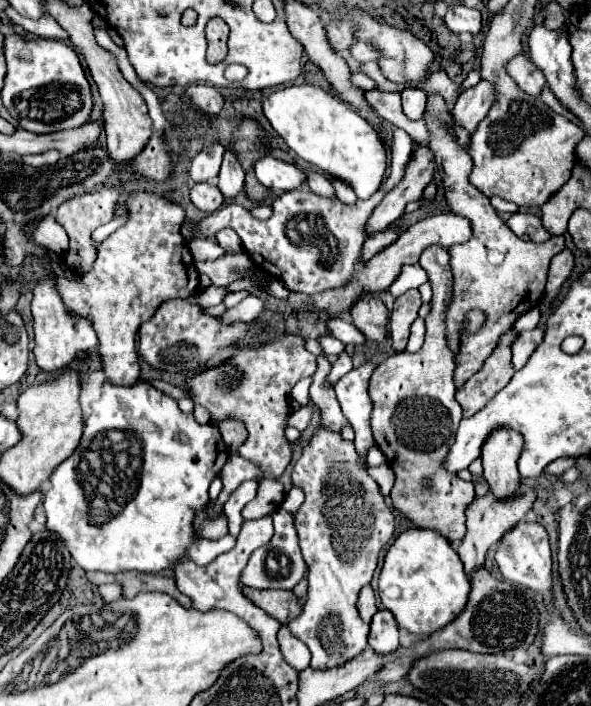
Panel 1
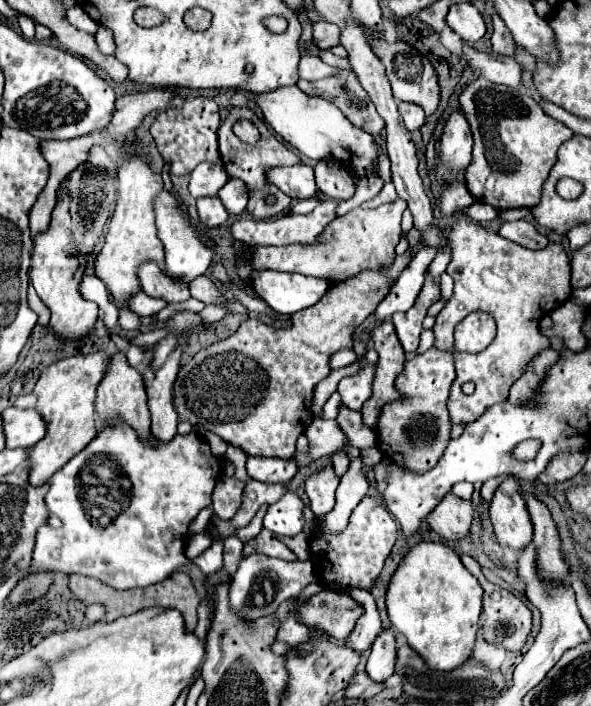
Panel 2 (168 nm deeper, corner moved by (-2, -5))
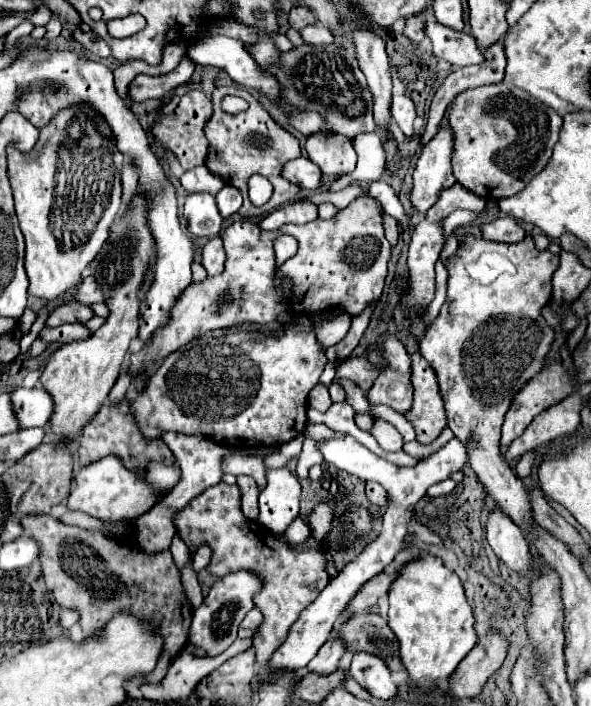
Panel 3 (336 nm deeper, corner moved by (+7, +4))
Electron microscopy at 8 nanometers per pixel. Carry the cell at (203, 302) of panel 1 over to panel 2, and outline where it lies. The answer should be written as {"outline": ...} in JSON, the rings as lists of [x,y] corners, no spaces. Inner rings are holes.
{"outline":[[[139,292],[139,294],[135,294],[135,298],[131,298],[131,310],[137,312],[139,316],[155,316],[165,306],[167,306],[167,302],[163,298],[147,296],[145,292]]]}

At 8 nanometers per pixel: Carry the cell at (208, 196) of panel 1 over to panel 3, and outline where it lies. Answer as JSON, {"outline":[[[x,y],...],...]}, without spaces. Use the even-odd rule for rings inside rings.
{"outline":[[[192,193],[184,203],[186,229],[194,237],[216,237],[222,227],[222,217],[216,209],[216,201],[206,193]]]}

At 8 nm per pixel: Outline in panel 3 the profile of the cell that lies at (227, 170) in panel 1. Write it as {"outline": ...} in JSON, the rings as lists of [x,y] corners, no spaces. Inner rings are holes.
{"outline":[[[224,185],[218,195],[216,195],[216,205],[218,205],[218,211],[224,219],[232,217],[234,213],[238,213],[240,205],[242,205],[242,195],[236,187],[230,187],[230,185]]]}

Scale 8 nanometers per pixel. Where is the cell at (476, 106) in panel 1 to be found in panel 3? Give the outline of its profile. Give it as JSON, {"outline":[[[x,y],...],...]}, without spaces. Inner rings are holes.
{"outline":[[[440,127],[436,137],[422,149],[412,173],[414,181],[410,191],[410,205],[414,211],[426,213],[438,201],[440,193],[456,183],[450,165],[452,147],[452,129]]]}

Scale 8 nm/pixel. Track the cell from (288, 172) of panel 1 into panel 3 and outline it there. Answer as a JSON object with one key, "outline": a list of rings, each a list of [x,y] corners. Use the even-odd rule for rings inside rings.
{"outline":[[[298,157],[290,163],[286,163],[282,175],[306,191],[314,191],[322,183],[322,171],[318,169],[318,165],[314,165],[306,157]]]}

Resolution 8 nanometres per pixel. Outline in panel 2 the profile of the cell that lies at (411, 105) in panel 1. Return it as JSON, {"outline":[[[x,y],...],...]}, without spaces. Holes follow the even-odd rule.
{"outline":[[[399,102],[399,114],[403,118],[403,124],[407,130],[419,130],[425,122],[425,112],[417,104],[411,102]]]}

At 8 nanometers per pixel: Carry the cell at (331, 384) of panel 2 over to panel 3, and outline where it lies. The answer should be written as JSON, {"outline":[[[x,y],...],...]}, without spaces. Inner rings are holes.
{"outline":[[[316,385],[316,387],[310,391],[308,401],[310,401],[310,407],[314,407],[314,409],[320,411],[320,413],[328,411],[330,405],[332,405],[332,399],[330,399],[328,389],[326,389],[324,385]]]}

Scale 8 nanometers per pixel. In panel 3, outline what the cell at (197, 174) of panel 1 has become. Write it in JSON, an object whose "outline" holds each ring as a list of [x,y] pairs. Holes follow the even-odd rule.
{"outline":[[[200,165],[200,167],[194,167],[194,169],[186,171],[180,177],[180,183],[182,183],[182,187],[188,193],[210,193],[210,195],[216,195],[224,187],[224,181],[218,175],[210,173],[206,165]]]}

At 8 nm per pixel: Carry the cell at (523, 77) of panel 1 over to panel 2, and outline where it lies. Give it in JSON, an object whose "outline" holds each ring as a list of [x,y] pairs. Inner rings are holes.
{"outline":[[[465,48],[461,58],[465,58],[467,64],[475,72],[479,72],[481,76],[485,76],[487,80],[491,80],[495,84],[503,84],[509,88],[519,88],[519,84],[521,84],[523,68],[511,56],[503,56],[503,54],[495,54],[495,52],[487,54],[487,52],[479,52],[475,48]]]}

